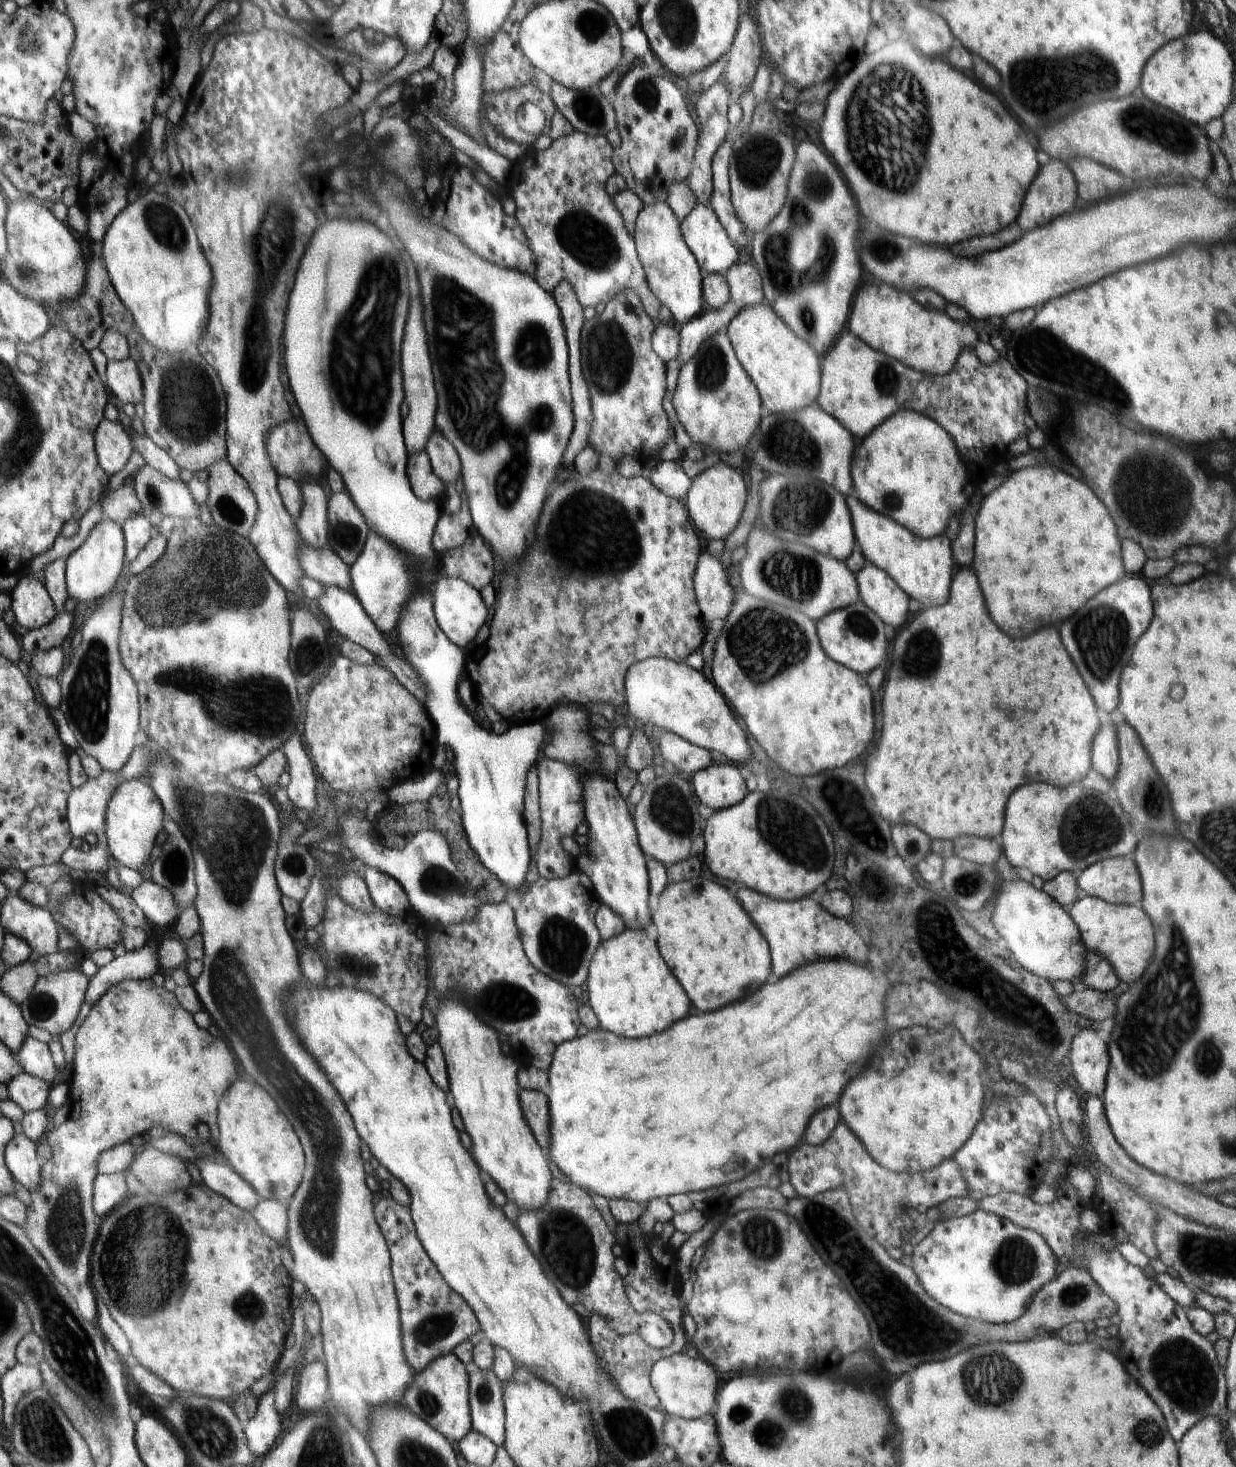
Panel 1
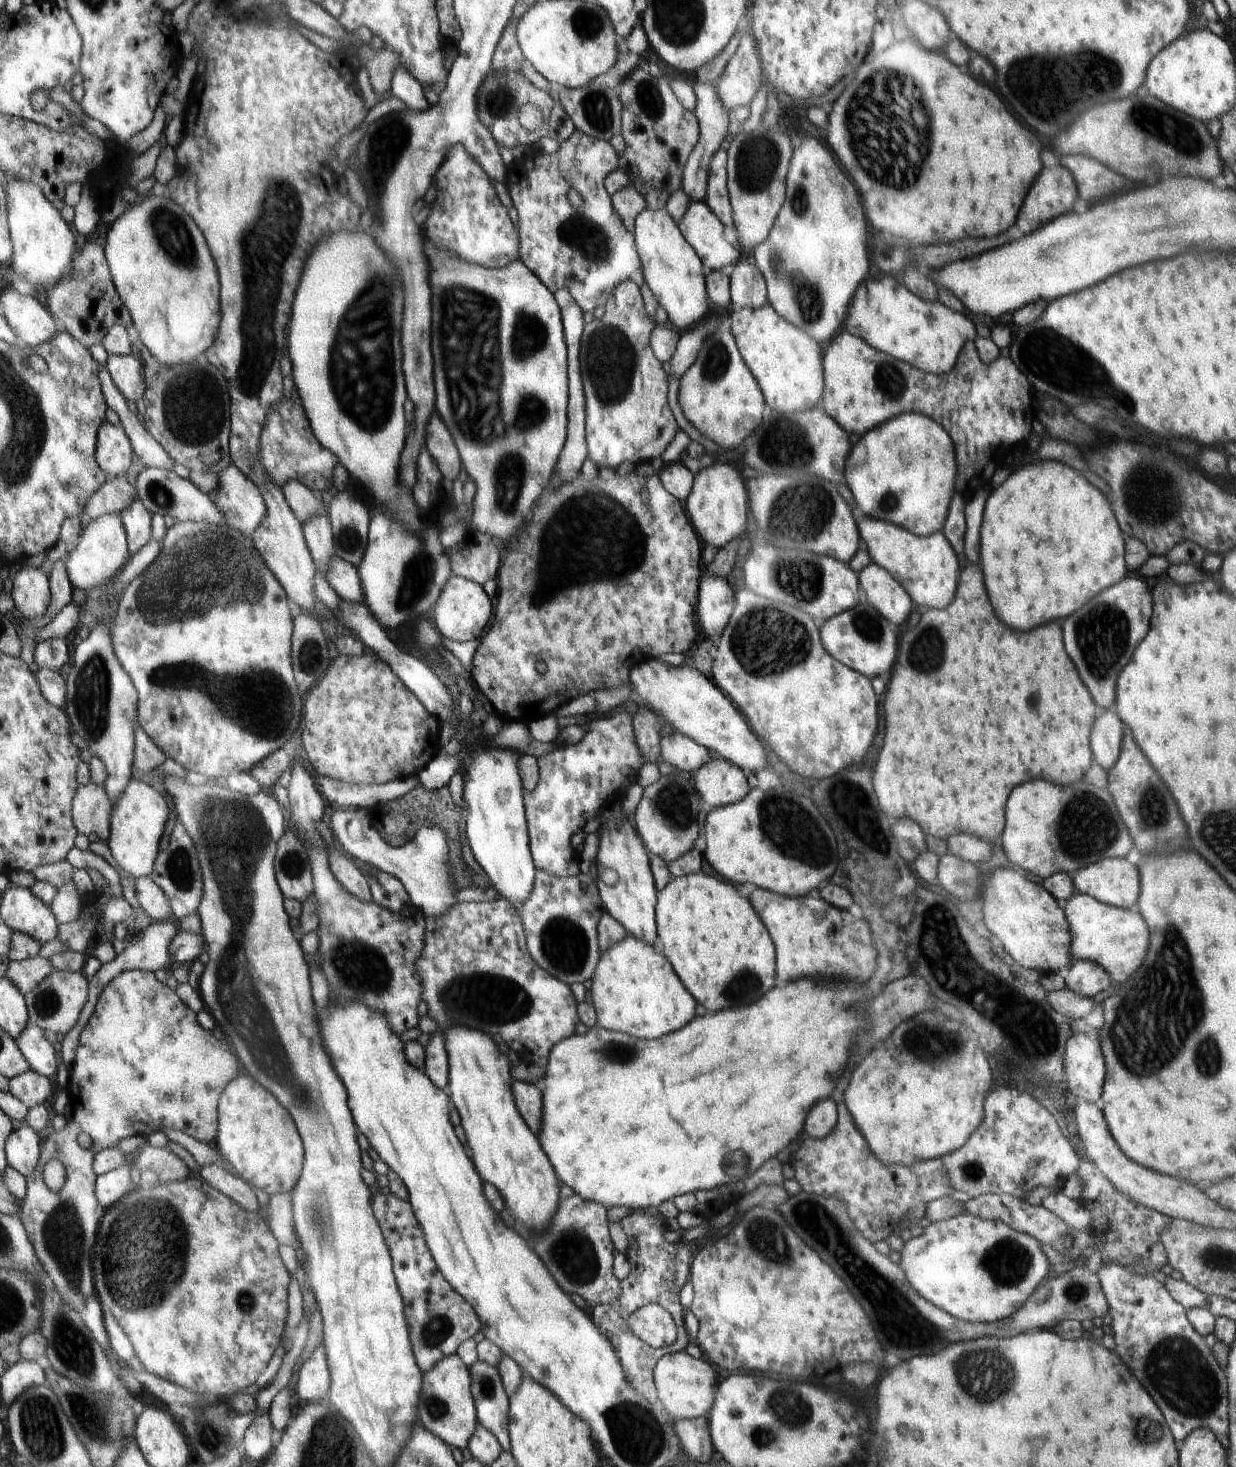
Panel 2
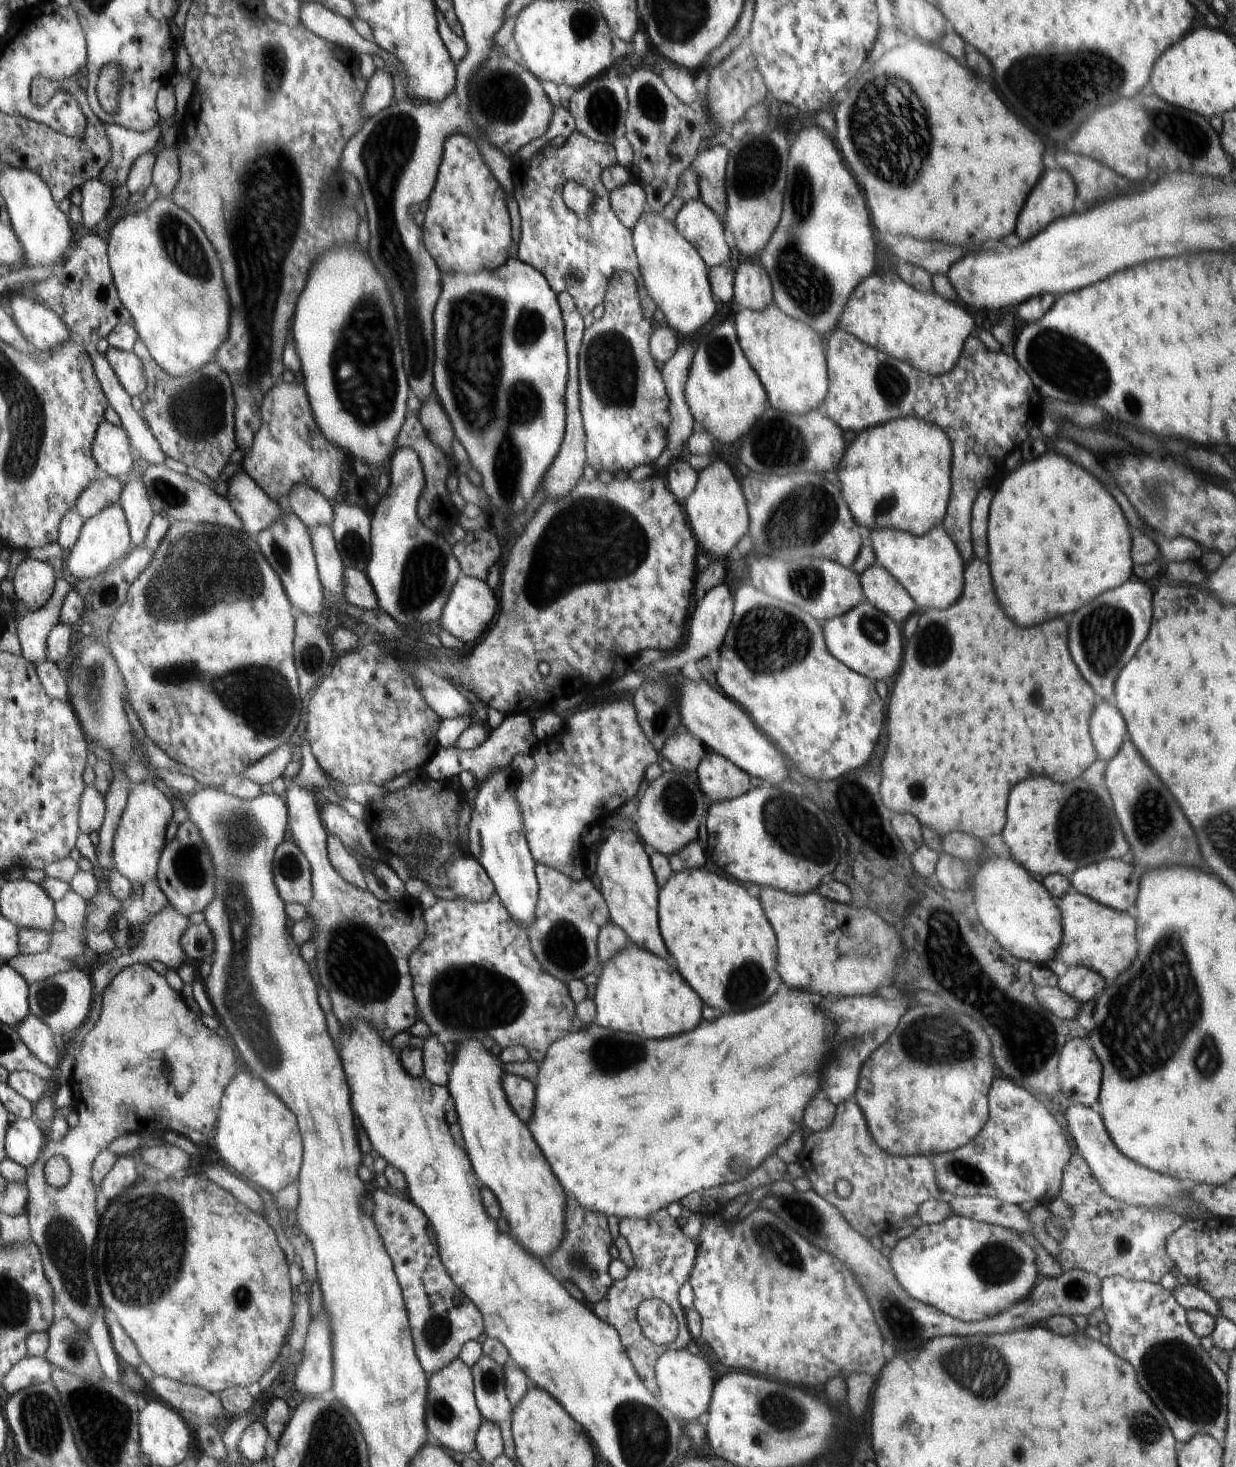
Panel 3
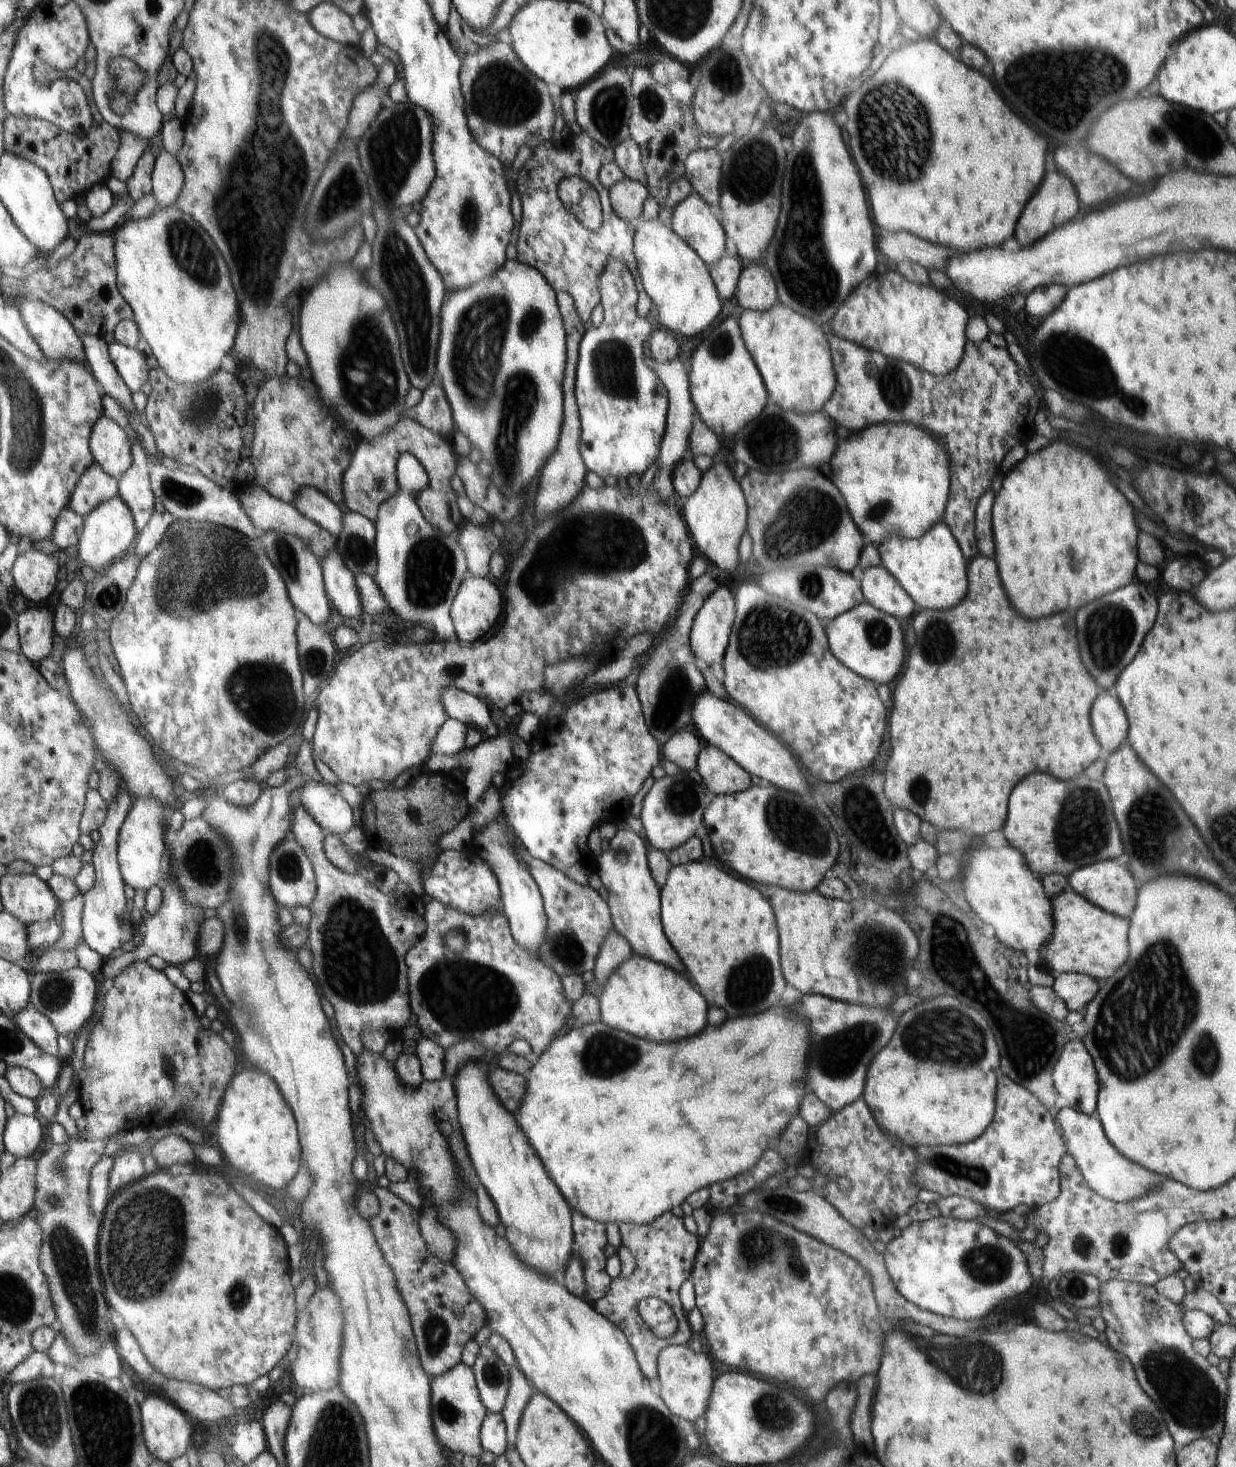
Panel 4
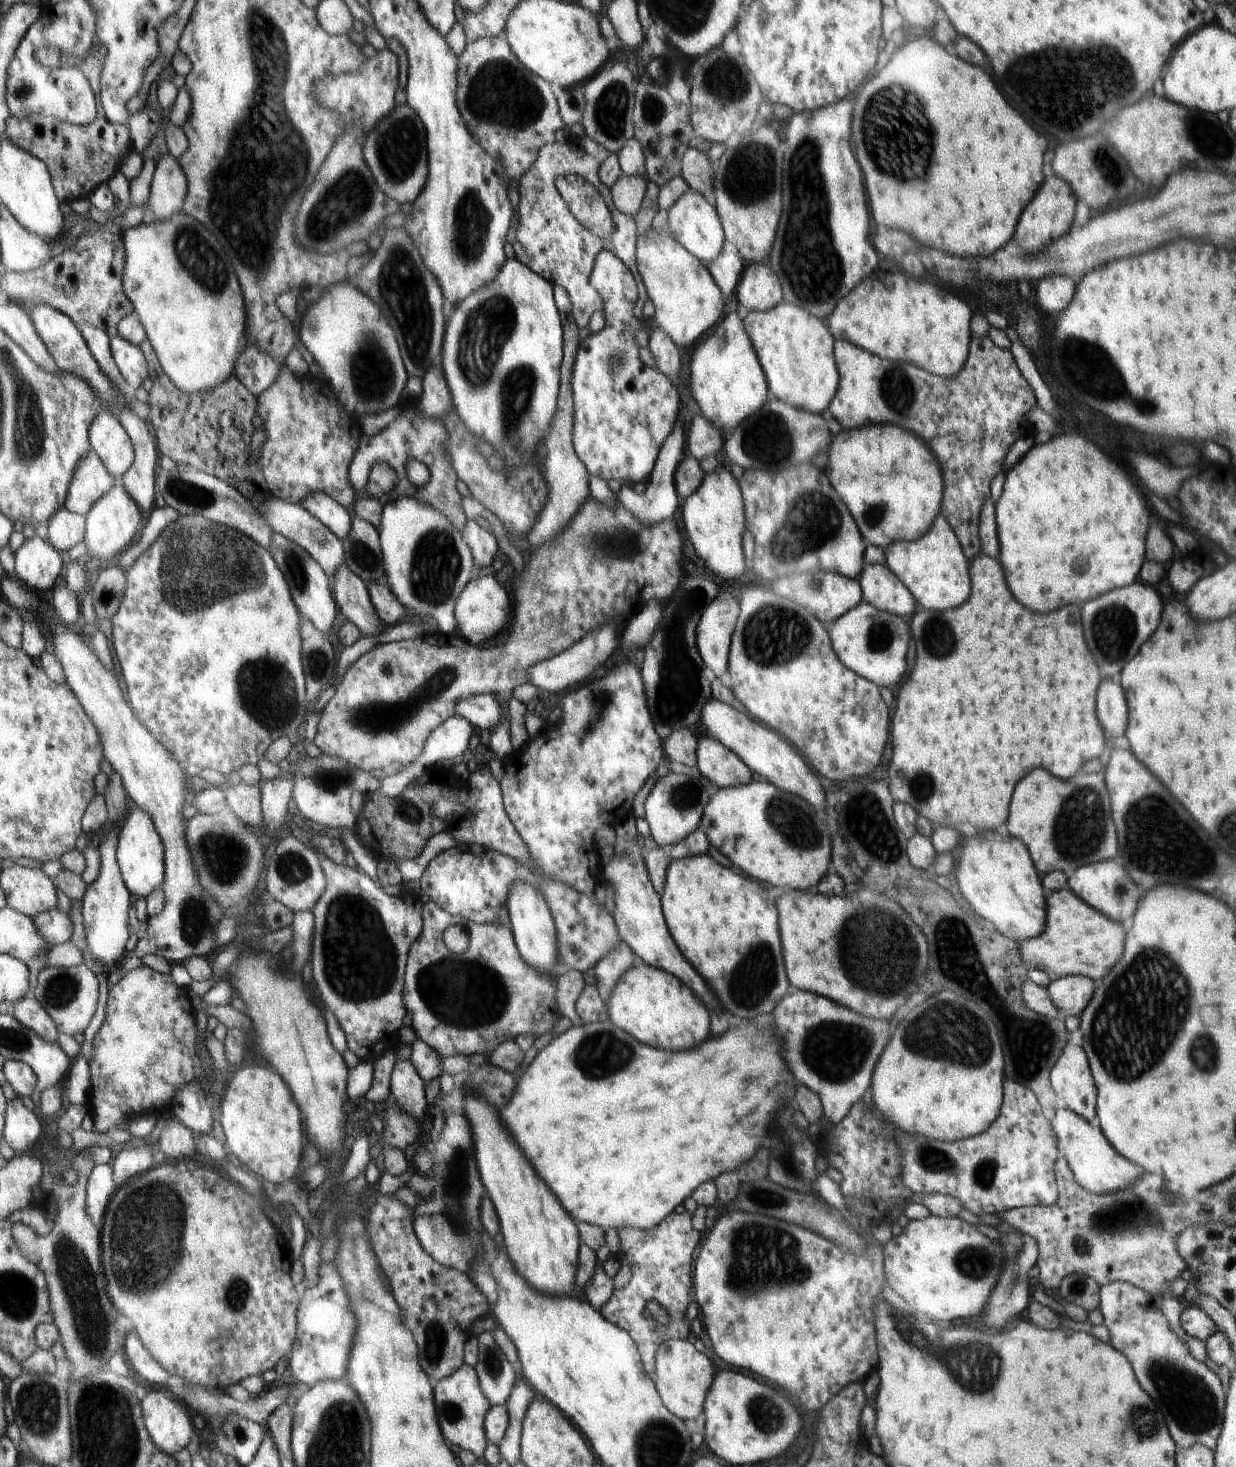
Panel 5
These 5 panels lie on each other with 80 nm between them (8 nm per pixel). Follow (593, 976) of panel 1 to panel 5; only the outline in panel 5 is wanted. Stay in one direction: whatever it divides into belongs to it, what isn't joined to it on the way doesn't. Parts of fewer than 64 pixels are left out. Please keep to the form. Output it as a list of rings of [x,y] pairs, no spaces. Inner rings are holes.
[[[637,960],[614,985],[608,1000],[607,1020],[622,1030],[630,1030],[638,1042],[664,1048],[688,1050],[700,1044],[710,1034],[708,1008],[702,1000],[673,974]]]

